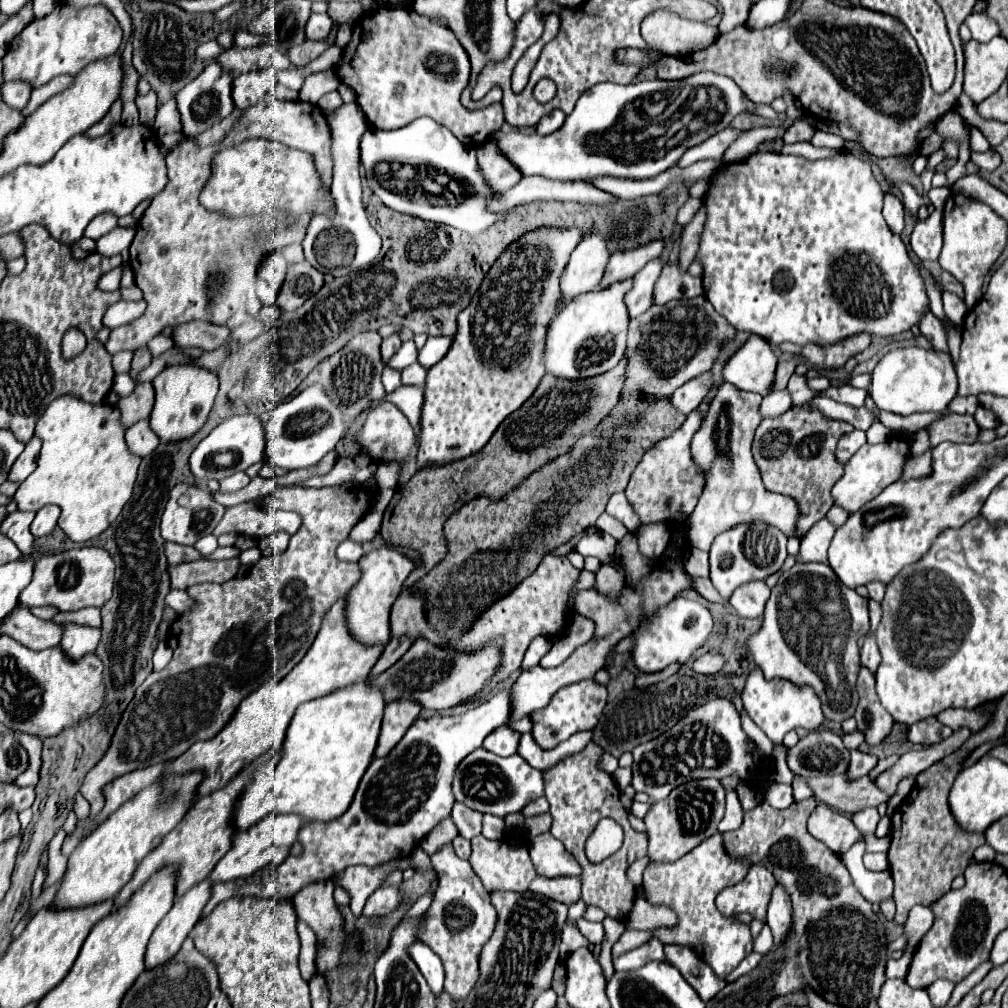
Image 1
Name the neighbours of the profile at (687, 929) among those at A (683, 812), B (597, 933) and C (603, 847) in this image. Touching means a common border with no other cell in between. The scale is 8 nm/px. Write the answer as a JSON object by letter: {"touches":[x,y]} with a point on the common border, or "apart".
{"A":{"touches":[686,853]},"B":"apart","C":"apart"}

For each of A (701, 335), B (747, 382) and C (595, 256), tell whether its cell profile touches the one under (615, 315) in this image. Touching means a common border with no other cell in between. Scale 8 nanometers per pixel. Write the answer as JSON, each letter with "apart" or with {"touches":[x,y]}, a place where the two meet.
{"A":{"touches":[626,336]},"B":"apart","C":{"touches":[581,293]}}

